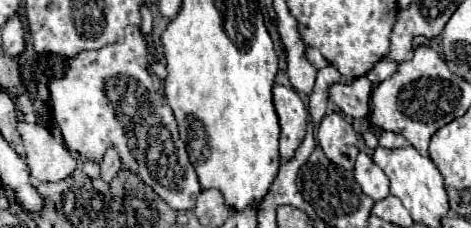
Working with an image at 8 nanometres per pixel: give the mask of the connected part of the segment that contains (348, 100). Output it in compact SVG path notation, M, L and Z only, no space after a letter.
M366 76L356 78L356 82L352 84L332 84L328 92L330 92L330 100L334 100L346 116L354 120L368 118L372 82Z

